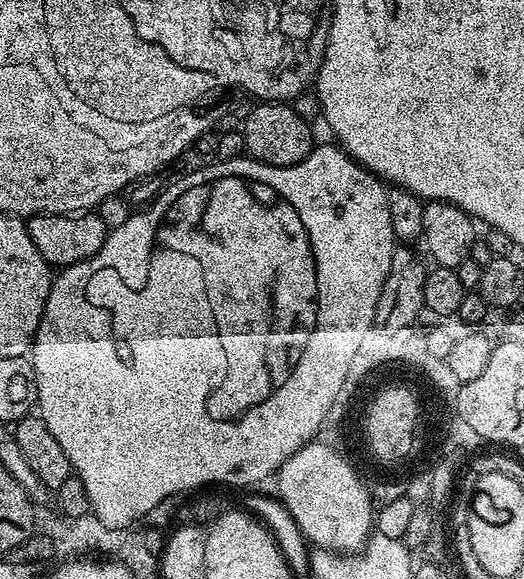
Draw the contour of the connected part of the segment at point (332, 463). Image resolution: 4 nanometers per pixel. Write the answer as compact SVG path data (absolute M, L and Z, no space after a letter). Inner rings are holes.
M309 442L276 471L277 478L277 497L294 517L307 543L335 552L357 552L365 546L376 526L369 519L366 494L358 483L350 481L346 463L332 453L330 445ZM350 514L355 522L350 522Z

